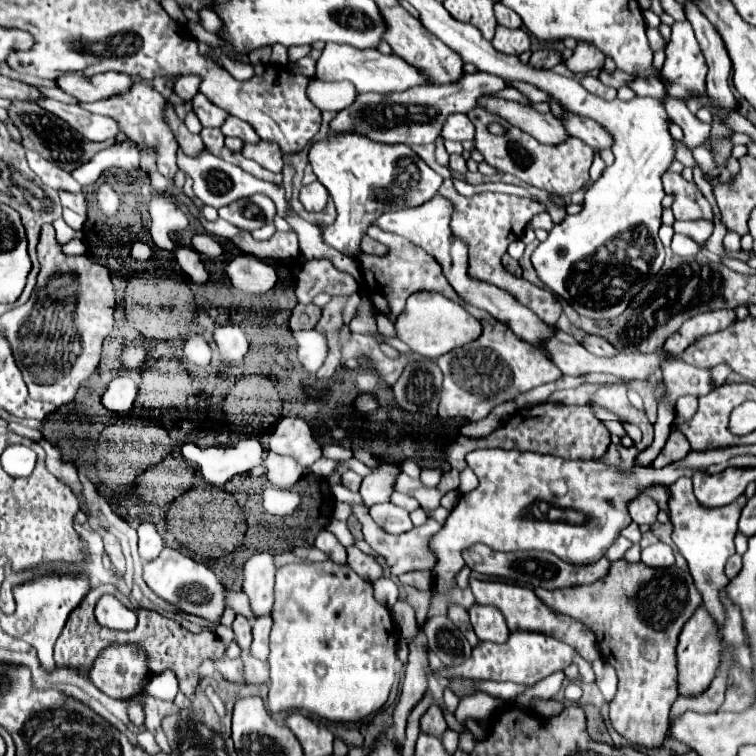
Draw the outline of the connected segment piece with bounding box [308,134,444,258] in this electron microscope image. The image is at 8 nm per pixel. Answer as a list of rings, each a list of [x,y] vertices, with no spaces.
[[[346,134],[342,138],[316,142],[310,148],[308,160],[318,180],[328,188],[338,210],[336,222],[322,232],[322,240],[352,258],[360,254],[360,240],[380,214],[422,206],[438,194],[444,182],[444,178],[422,162],[406,144],[378,144],[368,138]]]

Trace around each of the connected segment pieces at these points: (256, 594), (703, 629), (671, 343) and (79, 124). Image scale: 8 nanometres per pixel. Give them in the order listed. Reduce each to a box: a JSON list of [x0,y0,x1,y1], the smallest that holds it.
[[242,552,276,616],[676,608,722,696],[664,310,736,348],[38,100,120,142]]

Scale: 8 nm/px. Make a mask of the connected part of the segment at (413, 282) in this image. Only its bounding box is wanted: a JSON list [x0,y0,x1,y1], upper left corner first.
[358,226,458,322]

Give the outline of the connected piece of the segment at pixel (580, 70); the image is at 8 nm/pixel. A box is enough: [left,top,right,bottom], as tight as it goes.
[566,42,604,74]

